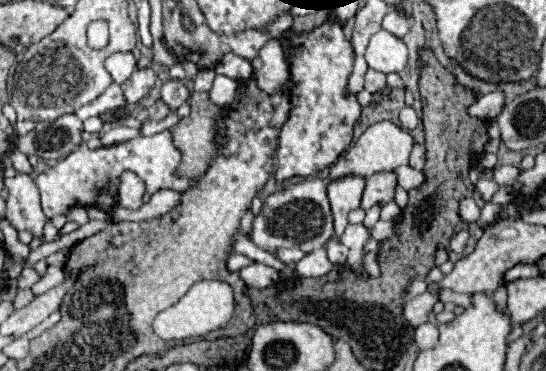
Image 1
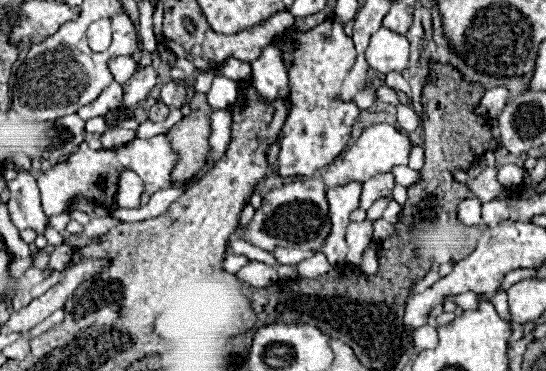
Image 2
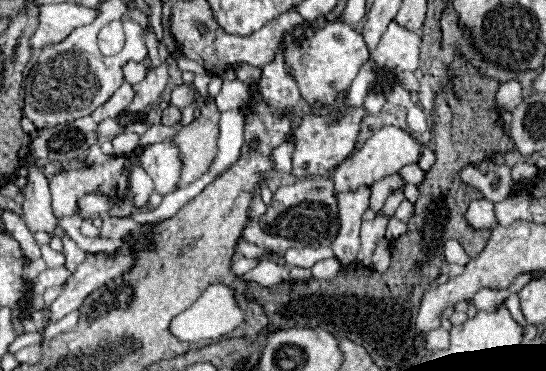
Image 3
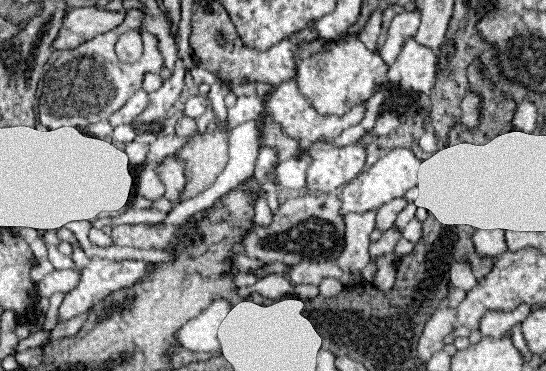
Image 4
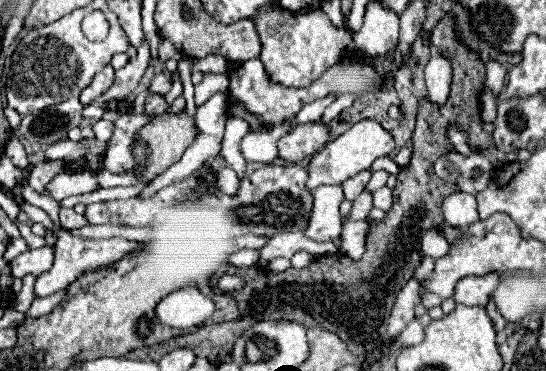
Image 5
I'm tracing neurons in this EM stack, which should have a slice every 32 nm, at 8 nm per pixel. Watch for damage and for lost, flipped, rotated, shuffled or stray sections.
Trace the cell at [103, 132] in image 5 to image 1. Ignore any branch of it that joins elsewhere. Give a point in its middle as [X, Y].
[118, 135]

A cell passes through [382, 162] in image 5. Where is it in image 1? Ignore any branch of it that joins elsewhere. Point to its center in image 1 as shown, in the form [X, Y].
[408, 178]

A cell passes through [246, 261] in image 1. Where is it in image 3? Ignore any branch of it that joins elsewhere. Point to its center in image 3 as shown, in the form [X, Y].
[242, 265]

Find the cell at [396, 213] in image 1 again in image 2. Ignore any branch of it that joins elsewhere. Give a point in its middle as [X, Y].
[392, 213]

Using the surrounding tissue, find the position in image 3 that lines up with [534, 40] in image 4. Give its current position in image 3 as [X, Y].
[516, 13]

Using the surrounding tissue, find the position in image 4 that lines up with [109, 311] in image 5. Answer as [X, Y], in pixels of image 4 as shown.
[137, 334]

